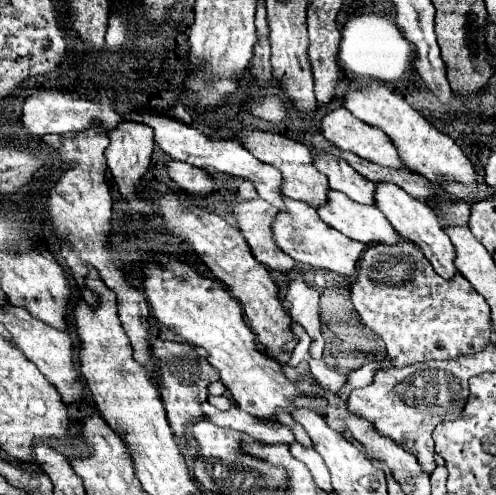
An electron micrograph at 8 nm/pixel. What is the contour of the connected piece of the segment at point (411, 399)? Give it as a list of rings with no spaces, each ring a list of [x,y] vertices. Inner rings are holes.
[[[462,356],[460,360],[450,360],[444,366],[444,372],[454,372],[460,378],[452,378],[450,382],[430,382],[430,380],[422,380],[416,378],[414,372],[410,370],[404,376],[410,378],[394,378],[394,368],[388,370],[380,370],[376,372],[374,380],[364,386],[358,388],[350,394],[348,398],[348,412],[356,412],[356,416],[364,416],[364,420],[368,420],[376,432],[380,432],[382,436],[388,436],[390,440],[396,440],[396,444],[400,444],[400,448],[408,448],[408,452],[416,454],[420,460],[420,466],[426,472],[434,472],[436,462],[434,462],[434,440],[432,440],[432,430],[444,422],[444,420],[456,420],[456,416],[460,416],[460,412],[464,410],[464,404],[468,400],[468,378],[474,376],[474,356]]]

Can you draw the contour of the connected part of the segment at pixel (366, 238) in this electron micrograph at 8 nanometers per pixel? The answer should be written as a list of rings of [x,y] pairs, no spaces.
[[[328,190],[326,204],[316,208],[318,216],[344,236],[364,242],[376,244],[386,242],[394,244],[398,240],[396,230],[386,220],[386,216],[372,204],[356,204],[348,196],[336,190]]]

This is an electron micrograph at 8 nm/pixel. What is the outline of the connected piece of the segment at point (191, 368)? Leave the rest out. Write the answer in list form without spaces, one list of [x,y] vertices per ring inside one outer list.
[[[152,340],[150,352],[158,360],[158,390],[164,402],[164,408],[168,412],[168,424],[176,436],[184,436],[186,424],[194,422],[202,416],[200,404],[206,400],[208,392],[206,388],[216,382],[216,370],[208,364],[206,352],[202,348],[180,344],[180,342],[168,342],[168,340]]]

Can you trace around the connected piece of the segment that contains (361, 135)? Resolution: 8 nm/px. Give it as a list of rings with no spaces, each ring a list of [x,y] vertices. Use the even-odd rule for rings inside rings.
[[[338,106],[338,108],[330,110],[330,112],[326,112],[326,116],[324,116],[322,122],[320,122],[320,132],[322,132],[322,136],[324,136],[330,144],[334,144],[336,148],[340,148],[342,152],[354,152],[354,154],[358,154],[360,158],[370,160],[370,162],[376,162],[376,164],[380,164],[380,166],[404,168],[404,164],[400,162],[398,152],[396,152],[392,140],[390,140],[382,130],[378,130],[378,128],[374,128],[374,126],[368,126],[368,124],[364,124],[362,120],[358,120],[356,116],[352,116],[352,112],[348,112],[348,110],[342,108],[342,106]]]

